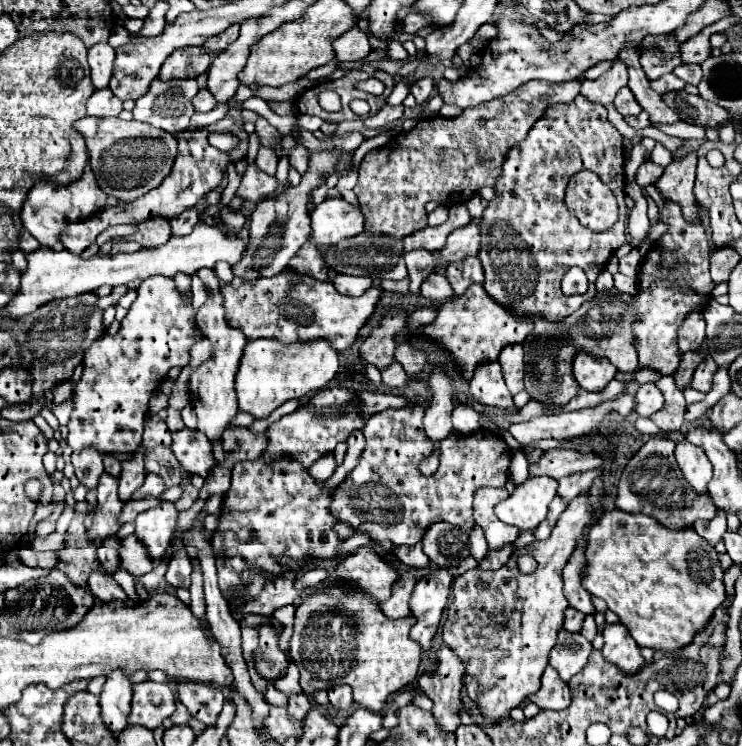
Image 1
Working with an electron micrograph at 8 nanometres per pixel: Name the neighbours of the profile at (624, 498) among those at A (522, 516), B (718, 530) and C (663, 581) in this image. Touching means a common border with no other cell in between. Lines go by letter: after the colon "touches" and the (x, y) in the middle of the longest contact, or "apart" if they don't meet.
A: apart
B: touches (705, 520)
C: touches (654, 519)

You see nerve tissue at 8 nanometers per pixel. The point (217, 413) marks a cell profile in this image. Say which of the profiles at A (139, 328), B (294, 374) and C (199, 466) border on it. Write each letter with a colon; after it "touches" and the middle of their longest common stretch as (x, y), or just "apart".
A: touches (195, 320)
B: touches (235, 376)
C: touches (205, 435)

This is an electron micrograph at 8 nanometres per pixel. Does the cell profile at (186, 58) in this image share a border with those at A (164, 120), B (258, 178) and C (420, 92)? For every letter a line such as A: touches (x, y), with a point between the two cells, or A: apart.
A: touches (177, 79)
B: apart
C: apart

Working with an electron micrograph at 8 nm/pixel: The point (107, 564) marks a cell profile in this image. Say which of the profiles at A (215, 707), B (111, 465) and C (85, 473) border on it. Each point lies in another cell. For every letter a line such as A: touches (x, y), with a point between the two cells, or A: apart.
A: apart
B: apart
C: apart

